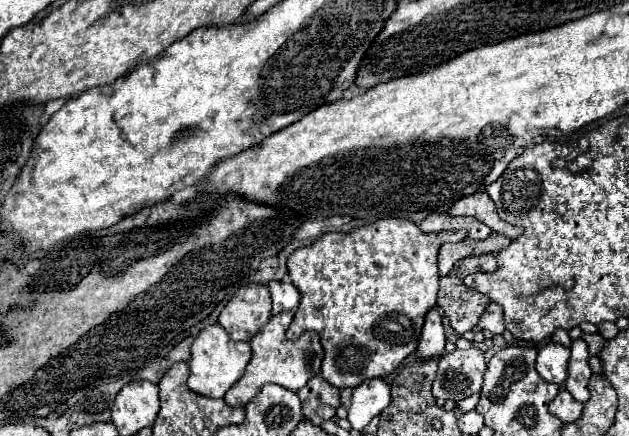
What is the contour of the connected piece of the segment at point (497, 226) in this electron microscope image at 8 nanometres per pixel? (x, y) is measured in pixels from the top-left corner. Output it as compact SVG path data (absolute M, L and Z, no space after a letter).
M472 193L468 197L462 197L460 201L456 201L448 215L456 217L456 215L470 215L470 217L476 217L480 223L488 225L494 233L502 233L502 235L508 235L510 239L516 239L522 235L522 229L520 227L514 227L506 221L502 221L496 213L496 207L492 203L492 199L486 195L486 193Z

